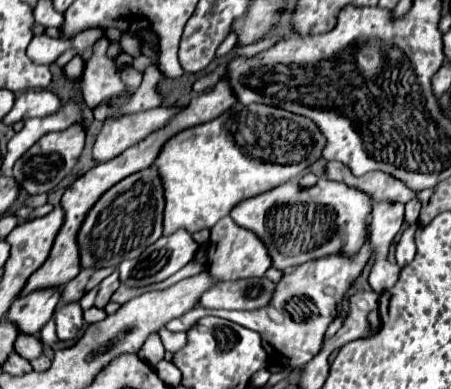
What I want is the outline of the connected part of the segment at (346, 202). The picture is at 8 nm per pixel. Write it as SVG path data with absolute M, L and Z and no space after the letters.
M321 179L309 189L301 189L297 181L287 181L263 195L241 201L231 211L231 219L263 239L273 267L287 269L331 253L359 253L359 245L369 239L371 211L371 195L331 179Z

